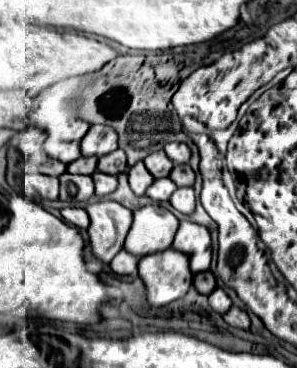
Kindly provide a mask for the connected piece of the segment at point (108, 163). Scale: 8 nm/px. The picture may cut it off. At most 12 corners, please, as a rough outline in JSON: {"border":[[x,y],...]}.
{"border":[[123,149],[99,157],[101,173],[119,175],[127,171]]}

